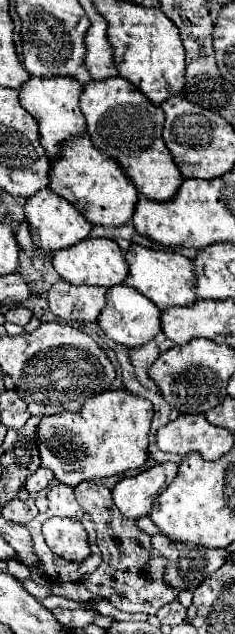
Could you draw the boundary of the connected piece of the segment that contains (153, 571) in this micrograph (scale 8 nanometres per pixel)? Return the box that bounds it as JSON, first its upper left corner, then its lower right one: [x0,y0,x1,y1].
[75,481,177,615]

